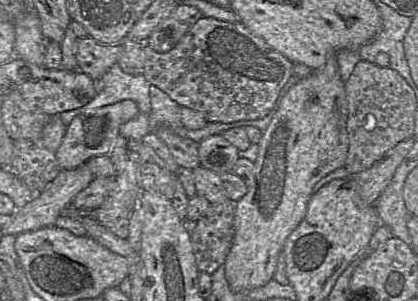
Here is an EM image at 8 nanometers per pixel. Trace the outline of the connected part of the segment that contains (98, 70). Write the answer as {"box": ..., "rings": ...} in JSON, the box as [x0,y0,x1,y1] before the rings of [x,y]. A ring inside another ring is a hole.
{"box":[76,36,120,80],"rings":[[[90,36],[79,39],[76,53],[78,70],[93,80],[101,78],[117,64],[120,54],[120,44],[101,44]]]}

